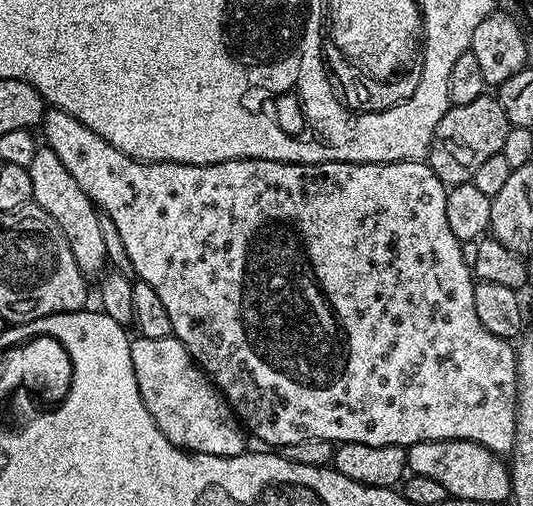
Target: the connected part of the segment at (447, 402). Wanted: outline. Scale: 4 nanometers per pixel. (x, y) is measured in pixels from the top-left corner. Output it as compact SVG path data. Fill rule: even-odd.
M46 108L43 122L43 141L48 149L55 151L59 159L63 159L63 167L71 171L71 179L79 183L81 190L93 200L100 212L105 213L115 223L119 231L119 239L123 239L123 247L127 247L127 255L133 264L133 273L147 283L155 295L163 302L167 315L171 318L173 336L178 337L187 351L194 357L197 364L209 375L209 380L221 390L229 406L237 414L237 420L250 434L253 433L261 441L266 441L269 447L284 447L291 443L299 443L303 439L323 439L340 443L350 441L351 443L367 443L371 447L387 447L388 445L410 446L424 441L442 441L443 439L459 439L479 443L487 447L492 453L508 455L515 443L515 407L517 406L517 354L514 346L506 338L499 335L491 335L483 323L479 323L479 315L475 315L475 299L473 298L473 287L475 278L471 272L471 266L463 263L463 251L461 242L451 235L451 227L447 224L447 199L445 198L447 187L435 175L435 171L425 161L389 161L386 165L379 163L367 163L360 165L354 161L320 161L314 165L296 165L290 161L272 161L271 159L231 159L223 163L211 163L210 165L188 165L187 163L171 163L170 161L137 161L127 156L123 151L111 147L107 139L95 135L79 119L67 115L62 109Z

